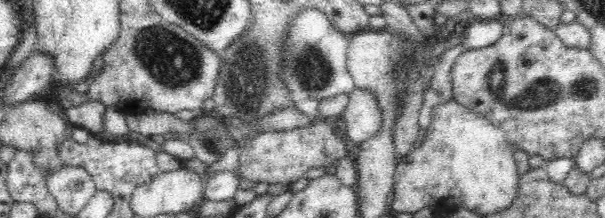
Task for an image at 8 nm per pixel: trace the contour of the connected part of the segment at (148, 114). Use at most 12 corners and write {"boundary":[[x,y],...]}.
{"boundary":[[168,112],[125,116],[130,132],[155,139],[188,134],[192,120]]}

